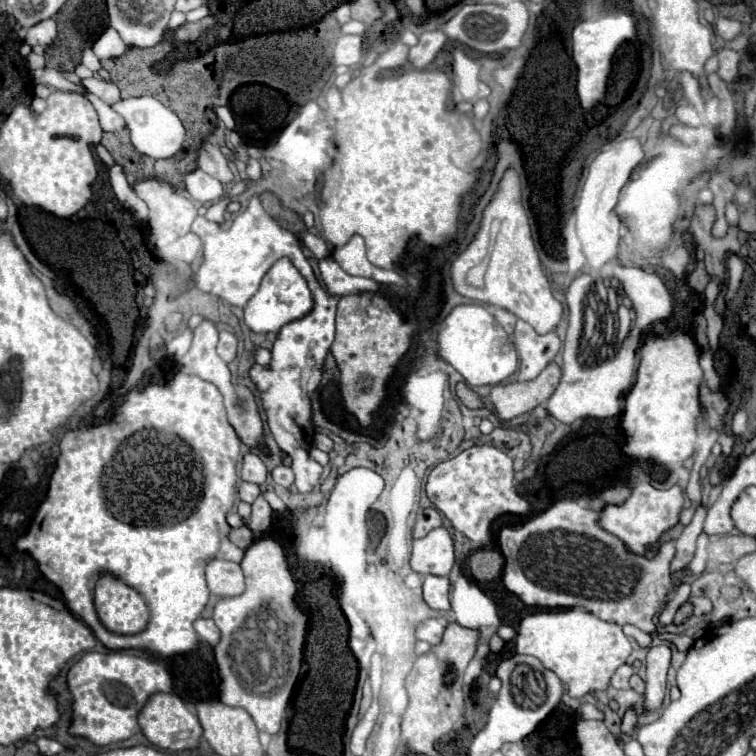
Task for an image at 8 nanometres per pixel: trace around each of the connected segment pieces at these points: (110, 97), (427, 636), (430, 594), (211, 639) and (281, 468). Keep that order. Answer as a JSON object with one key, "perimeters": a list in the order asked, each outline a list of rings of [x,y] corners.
{"perimeters":[[[[92,77],[92,79],[86,79],[84,85],[86,85],[86,89],[88,89],[90,93],[94,93],[96,97],[100,97],[100,99],[102,99],[104,103],[108,103],[108,105],[114,105],[114,103],[120,101],[120,91],[118,91],[118,87],[116,87],[114,83],[108,83],[108,81],[104,81],[104,79]]],[[[428,619],[428,621],[420,623],[416,637],[420,641],[428,641],[430,645],[438,645],[442,639],[442,633],[444,633],[444,623],[438,619]]],[[[426,575],[424,601],[436,611],[448,611],[450,609],[450,579],[438,577],[438,575]]],[[[198,619],[194,623],[194,627],[196,627],[198,635],[202,637],[202,641],[206,641],[208,645],[214,647],[220,641],[220,629],[214,625],[212,619]]],[[[278,465],[274,471],[272,471],[272,477],[274,477],[274,483],[280,485],[280,487],[286,487],[290,489],[292,483],[294,483],[294,473],[290,467],[286,465]]]]}

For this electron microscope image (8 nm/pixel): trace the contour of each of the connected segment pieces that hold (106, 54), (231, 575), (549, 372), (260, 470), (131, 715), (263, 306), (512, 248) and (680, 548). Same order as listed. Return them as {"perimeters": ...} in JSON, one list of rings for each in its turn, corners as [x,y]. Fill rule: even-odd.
{"perimeters":[[[[106,29],[100,39],[94,43],[94,53],[98,59],[118,59],[124,55],[126,45],[114,29]]],[[[214,559],[206,567],[206,581],[212,595],[218,597],[236,597],[244,593],[244,573],[238,563]]],[[[550,363],[534,381],[512,381],[492,387],[490,401],[500,419],[514,419],[536,409],[538,405],[544,405],[556,389],[558,381],[560,367]]],[[[254,451],[246,453],[244,457],[244,463],[242,463],[242,481],[250,481],[250,483],[256,483],[256,485],[264,485],[268,475],[264,475],[266,465],[262,461],[262,457]]],[[[90,651],[68,671],[68,687],[74,697],[74,723],[70,733],[86,737],[96,745],[110,745],[140,731],[138,713],[154,693],[172,693],[172,679],[170,673],[154,661],[124,651]]],[[[280,259],[272,265],[272,269],[264,275],[258,293],[244,307],[244,323],[254,333],[280,333],[280,329],[296,319],[302,319],[308,311],[312,311],[314,301],[308,289],[306,279],[292,265],[290,259]]],[[[508,169],[504,173],[494,199],[484,211],[484,219],[476,233],[476,239],[452,263],[452,281],[454,289],[460,295],[508,309],[522,321],[530,323],[540,335],[546,335],[548,331],[554,331],[558,327],[562,319],[562,303],[552,297],[548,277],[544,275],[538,253],[534,249],[528,217],[520,203],[520,181],[514,169]],[[484,261],[486,261],[484,283],[480,289],[478,287],[472,289],[472,285],[466,283],[466,273]]],[[[698,507],[690,525],[686,525],[682,535],[676,539],[676,559],[672,561],[672,571],[682,571],[690,565],[694,551],[696,551],[696,539],[702,533],[704,519],[706,519],[706,509]]]]}

